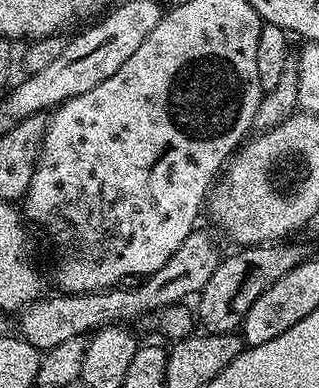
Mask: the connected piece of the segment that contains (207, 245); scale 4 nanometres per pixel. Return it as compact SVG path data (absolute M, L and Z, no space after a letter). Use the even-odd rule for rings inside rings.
M195 229L192 233L186 237L183 241L183 245L179 245L179 249L175 249L175 253L171 253L171 257L167 261L167 265L163 265L158 269L153 275L144 276L140 280L141 283L138 287L129 287L133 285L118 285L115 287L109 288L107 291L92 291L91 293L83 293L82 295L67 295L64 293L53 293L53 296L48 299L48 297L42 297L40 299L35 300L34 303L28 303L26 307L22 307L19 314L16 316L17 319L17 327L16 330L19 332L20 338L27 340L31 346L36 347L38 351L44 353L50 351L55 345L60 345L61 342L67 341L70 337L79 337L80 335L88 336L90 333L99 330L100 327L108 327L110 325L119 325L124 321L129 321L125 319L133 319L139 315L147 315L151 311L157 311L156 313L162 312L167 307L176 307L178 305L184 304L186 302L185 298L190 295L190 297L196 296L201 292L203 288L207 285L207 281L211 281L211 273L215 273L215 269L217 268L217 264L221 262L223 255L222 252L217 252L217 243L212 239L211 236L208 235L207 232L201 231L202 229Z

